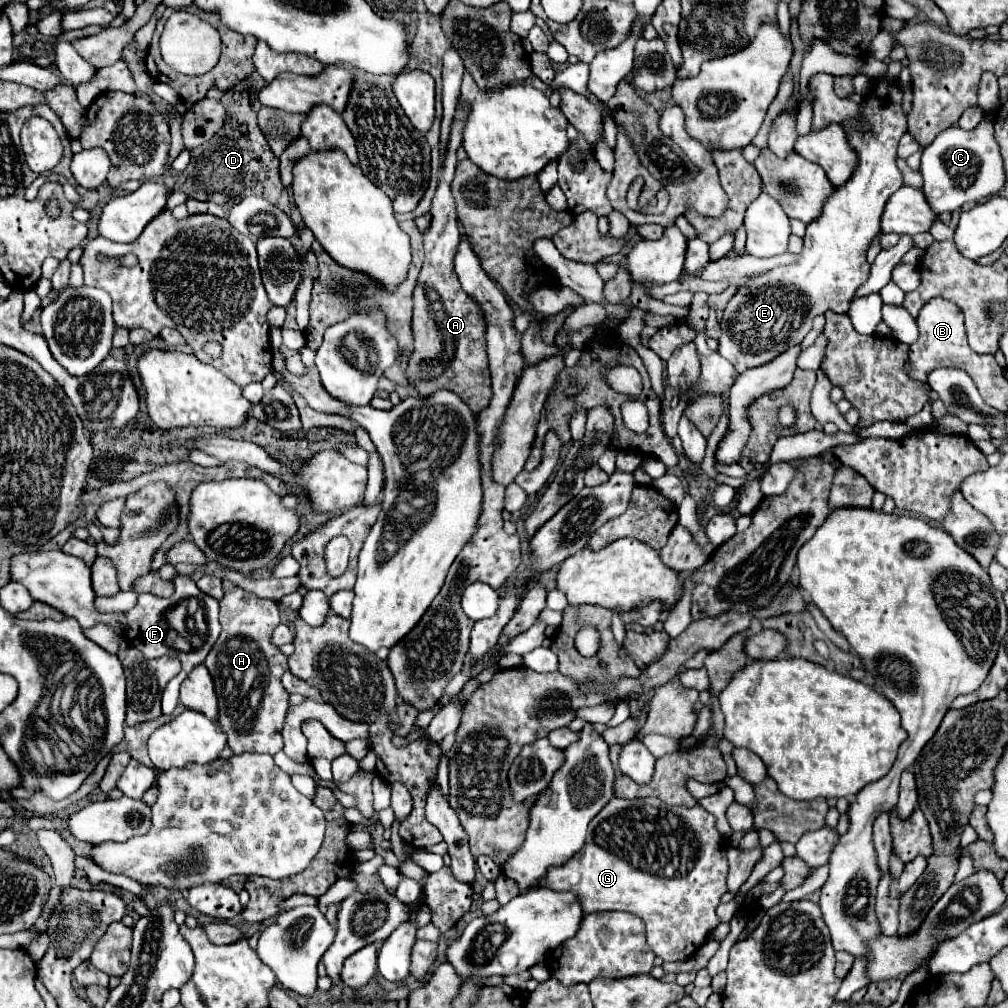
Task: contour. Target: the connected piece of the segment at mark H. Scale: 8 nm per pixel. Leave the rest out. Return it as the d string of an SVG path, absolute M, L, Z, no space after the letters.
M226 580L219 621L222 632L204 664L214 680L220 706L220 728L228 736L228 746L234 754L258 752L274 756L284 748L282 728L290 706L288 692L280 682L280 676L288 670L288 658L270 642L272 630L280 624L278 604L258 598Z

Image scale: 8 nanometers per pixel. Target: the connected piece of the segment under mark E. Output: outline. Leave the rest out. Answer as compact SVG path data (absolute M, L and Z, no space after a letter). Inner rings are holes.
M876 82L868 102L864 100L862 104L862 116L872 126L872 132L860 134L852 130L852 126L844 128L848 142L858 152L860 164L852 178L826 200L822 214L806 228L804 248L798 260L746 280L746 286L740 286L742 290L728 302L720 322L722 336L718 352L738 374L770 362L788 342L800 344L812 330L814 316L826 310L846 314L856 288L868 280L870 264L866 260L866 250L880 232L880 216L886 200L902 186L902 174L894 162L898 142L906 132L906 116L900 102L902 90L898 84ZM836 256L844 260L834 260Z

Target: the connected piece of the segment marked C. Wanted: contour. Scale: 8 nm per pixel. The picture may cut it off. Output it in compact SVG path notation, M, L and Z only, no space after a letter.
M986 118L978 128L966 132L958 126L948 128L936 136L936 140L922 150L922 178L924 194L936 214L954 212L964 202L984 200L996 194L1004 186L1004 162L1000 148L994 140L992 120Z

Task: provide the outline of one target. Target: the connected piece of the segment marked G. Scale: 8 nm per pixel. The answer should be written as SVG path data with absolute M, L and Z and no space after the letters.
M612 798L588 826L586 846L570 862L550 868L540 886L550 886L556 892L574 892L580 896L584 914L606 910L632 912L644 920L648 946L658 958L666 962L688 960L720 924L716 906L728 892L728 848L728 838L716 830L716 818L702 806L668 806L658 798Z

